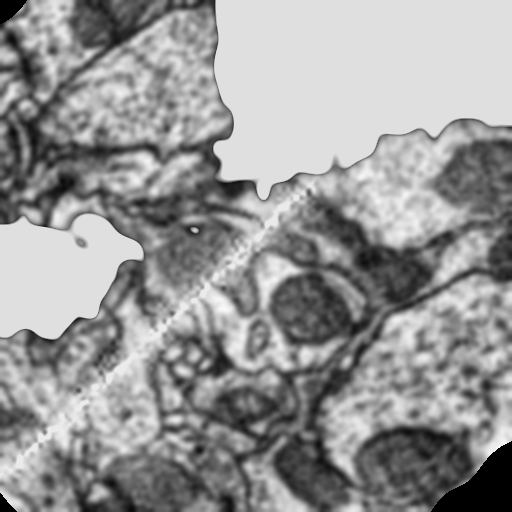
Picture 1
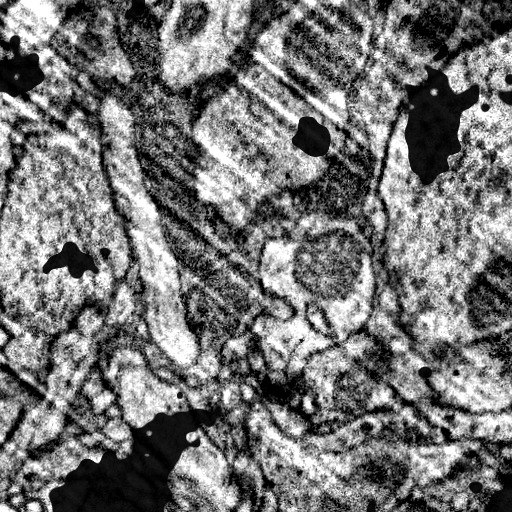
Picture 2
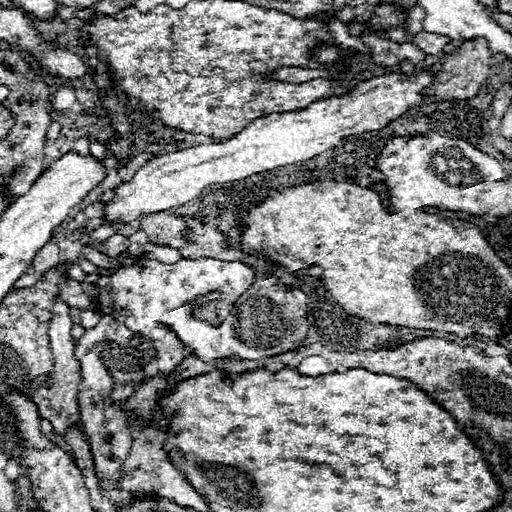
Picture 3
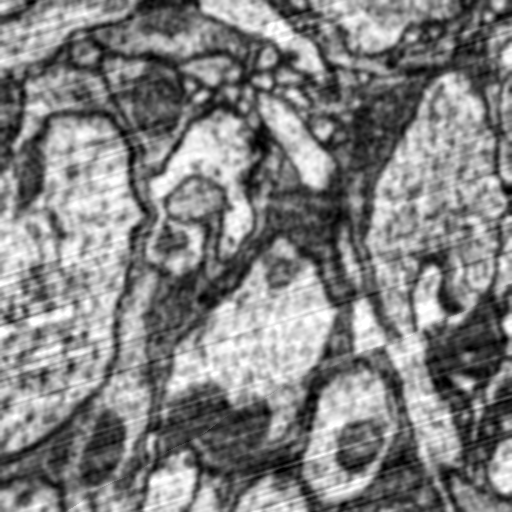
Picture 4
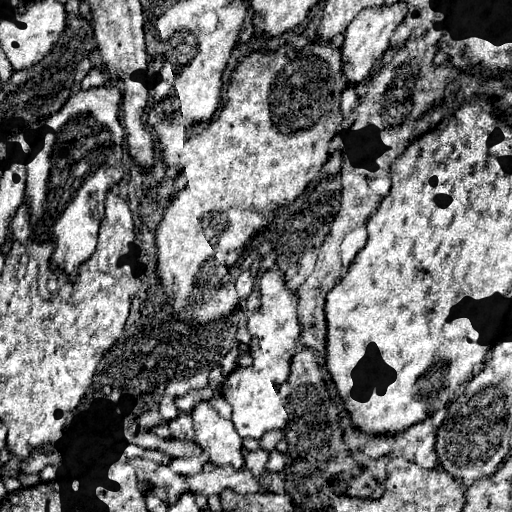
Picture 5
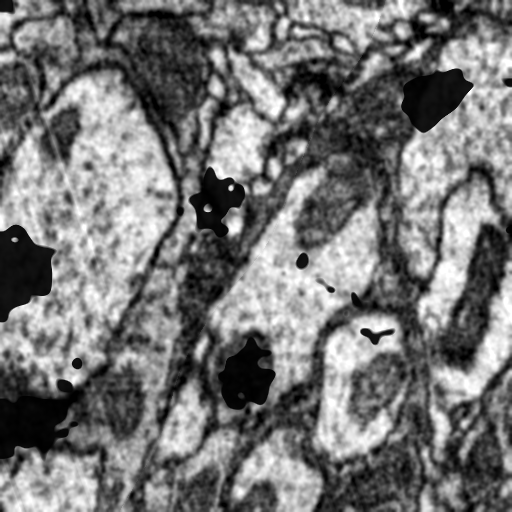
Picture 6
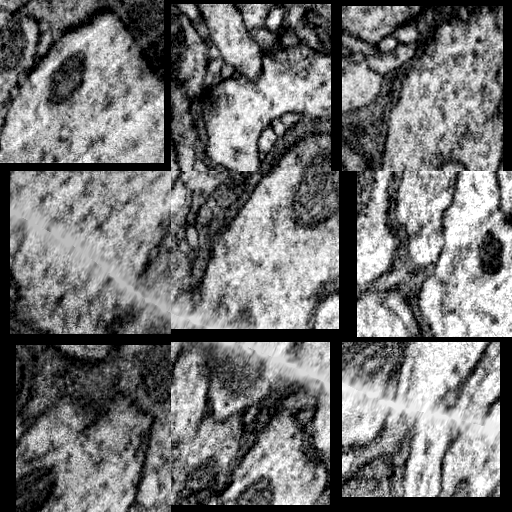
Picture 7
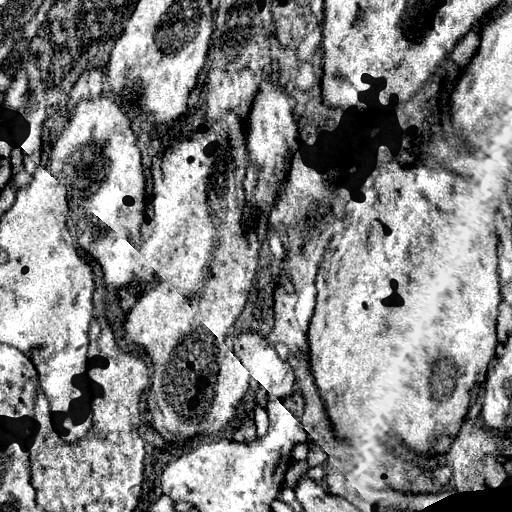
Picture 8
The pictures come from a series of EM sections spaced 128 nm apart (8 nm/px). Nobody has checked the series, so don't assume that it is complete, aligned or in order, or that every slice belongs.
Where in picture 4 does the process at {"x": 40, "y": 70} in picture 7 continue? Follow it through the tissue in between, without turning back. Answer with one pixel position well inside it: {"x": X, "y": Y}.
{"x": 33, "y": 321}

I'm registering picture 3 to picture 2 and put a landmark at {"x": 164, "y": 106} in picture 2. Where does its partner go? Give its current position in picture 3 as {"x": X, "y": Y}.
{"x": 386, "y": 156}

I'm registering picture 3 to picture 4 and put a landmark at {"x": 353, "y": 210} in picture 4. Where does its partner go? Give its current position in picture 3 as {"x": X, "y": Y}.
{"x": 183, "y": 152}

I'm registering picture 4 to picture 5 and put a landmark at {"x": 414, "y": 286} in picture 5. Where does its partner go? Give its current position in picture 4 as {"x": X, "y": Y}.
{"x": 71, "y": 238}

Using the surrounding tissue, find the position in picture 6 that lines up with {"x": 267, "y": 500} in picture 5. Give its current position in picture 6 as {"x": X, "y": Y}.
{"x": 212, "y": 50}

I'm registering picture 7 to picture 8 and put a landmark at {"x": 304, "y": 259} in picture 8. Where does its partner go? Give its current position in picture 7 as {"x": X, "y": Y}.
{"x": 181, "y": 218}

